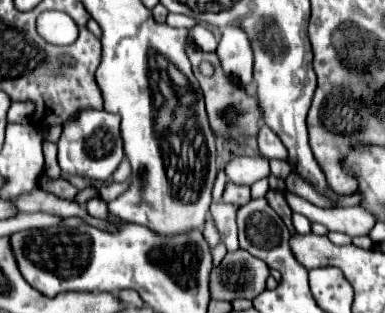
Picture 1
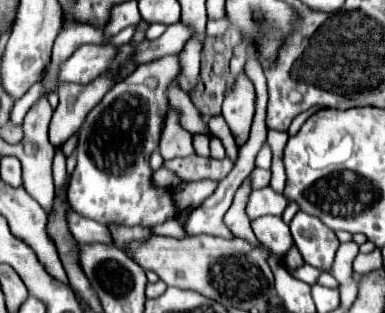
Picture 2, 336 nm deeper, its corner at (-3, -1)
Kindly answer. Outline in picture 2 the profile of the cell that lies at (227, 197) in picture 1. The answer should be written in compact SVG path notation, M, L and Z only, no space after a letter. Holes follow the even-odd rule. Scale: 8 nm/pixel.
M192 155L192 159L164 161L164 167L172 171L178 179L190 183L190 181L202 181L202 179L220 181L232 171L234 163L228 157L218 161L218 159L206 159L200 155Z

